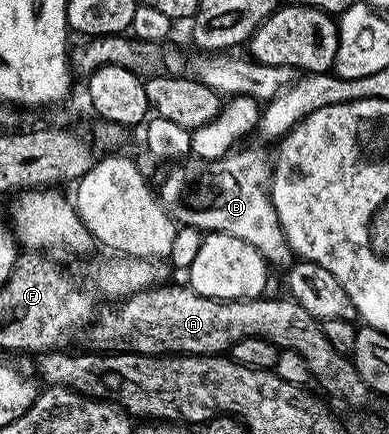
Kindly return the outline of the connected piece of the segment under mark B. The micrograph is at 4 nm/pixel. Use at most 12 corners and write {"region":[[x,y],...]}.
{"region":[[242,149],[172,164],[157,196],[180,226],[233,235],[268,266],[293,254],[268,189]]}

